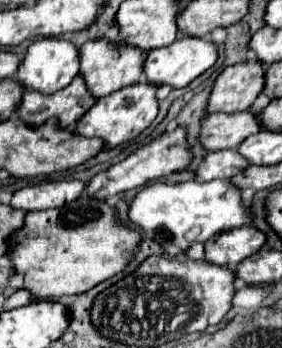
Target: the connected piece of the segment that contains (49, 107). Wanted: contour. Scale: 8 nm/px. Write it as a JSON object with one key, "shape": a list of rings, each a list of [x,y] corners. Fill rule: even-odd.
{"shape":[[[77,75],[71,85],[59,89],[55,95],[39,95],[37,91],[25,91],[17,115],[31,127],[39,127],[47,119],[57,117],[61,121],[61,127],[67,129],[75,121],[79,121],[93,103],[95,97],[87,93],[83,75]]]}

